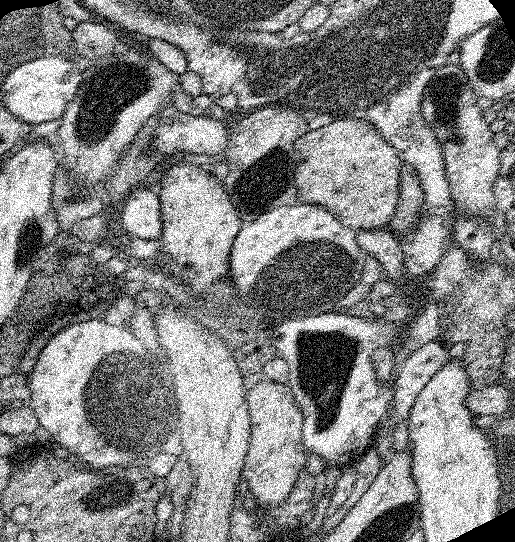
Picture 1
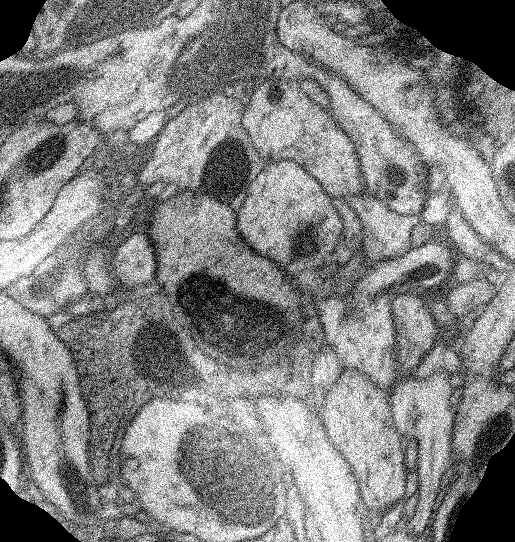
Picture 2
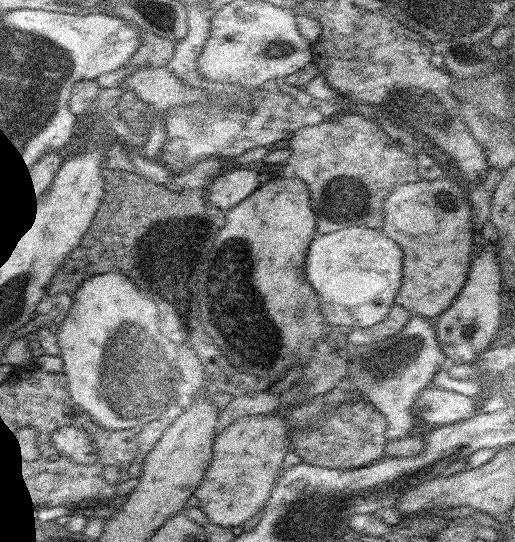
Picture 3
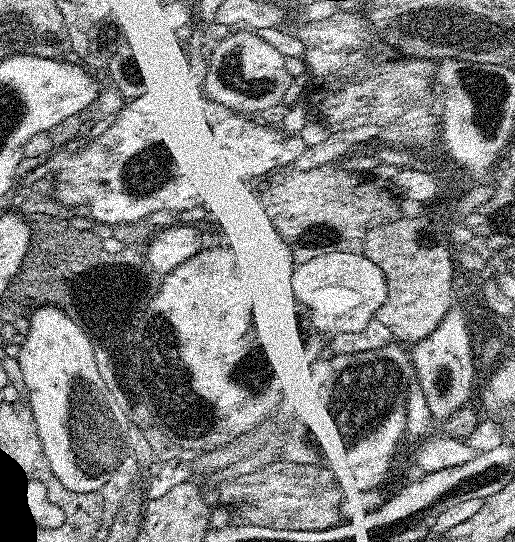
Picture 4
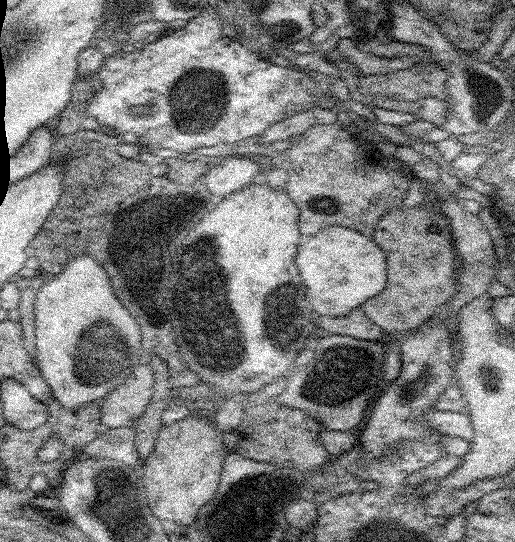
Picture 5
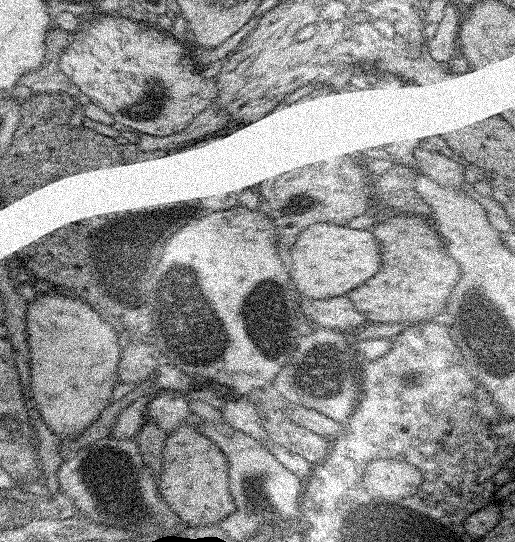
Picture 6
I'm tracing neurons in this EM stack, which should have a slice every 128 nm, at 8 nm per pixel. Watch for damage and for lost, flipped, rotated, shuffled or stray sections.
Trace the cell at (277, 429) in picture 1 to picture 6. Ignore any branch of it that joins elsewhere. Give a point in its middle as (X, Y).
(196, 477)

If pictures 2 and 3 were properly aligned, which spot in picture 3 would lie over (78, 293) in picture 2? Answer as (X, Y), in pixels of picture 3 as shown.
(172, 163)

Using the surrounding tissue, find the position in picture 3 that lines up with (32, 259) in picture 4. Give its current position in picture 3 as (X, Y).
(94, 226)

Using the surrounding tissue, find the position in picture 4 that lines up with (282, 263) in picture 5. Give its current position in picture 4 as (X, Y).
(244, 332)

